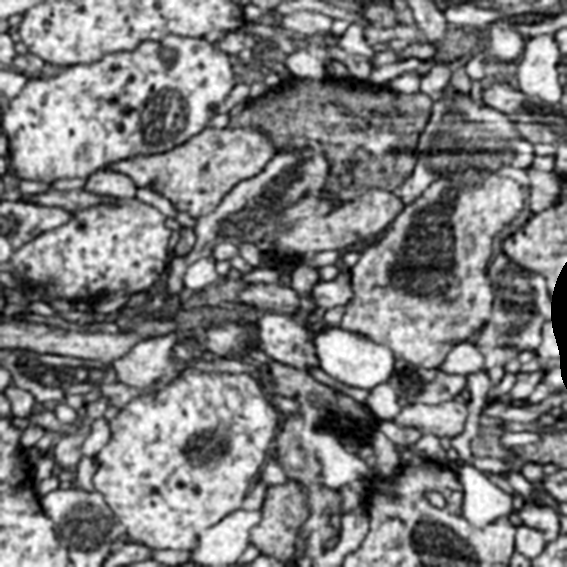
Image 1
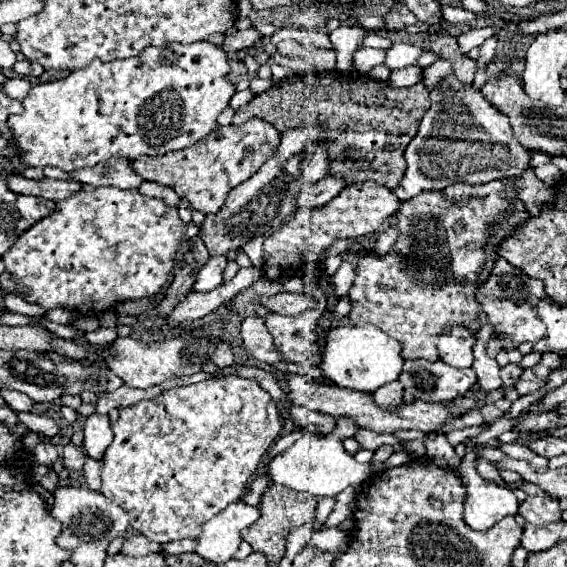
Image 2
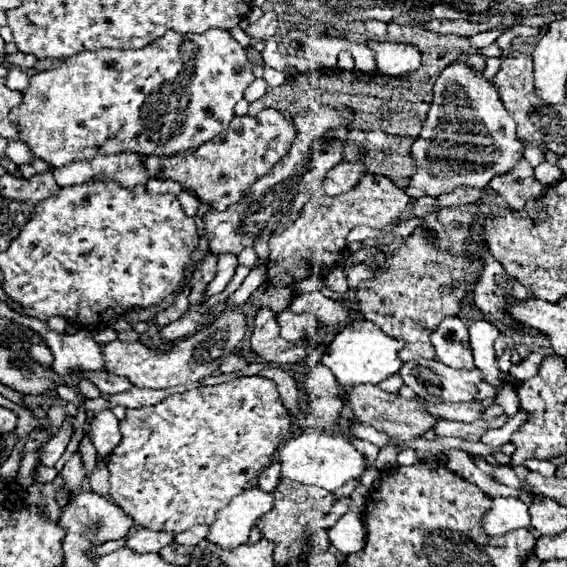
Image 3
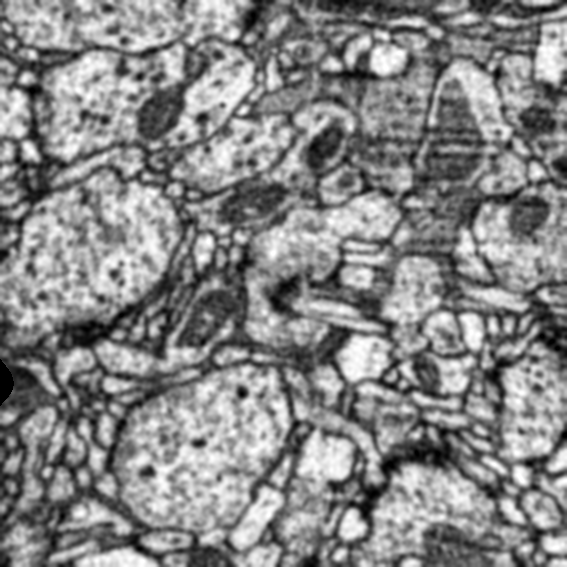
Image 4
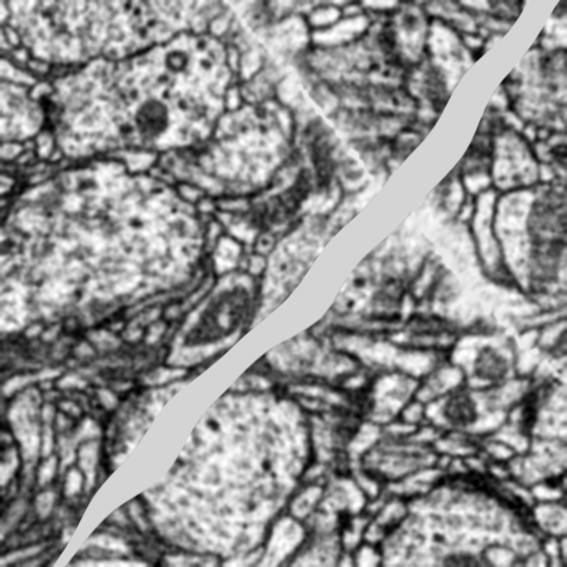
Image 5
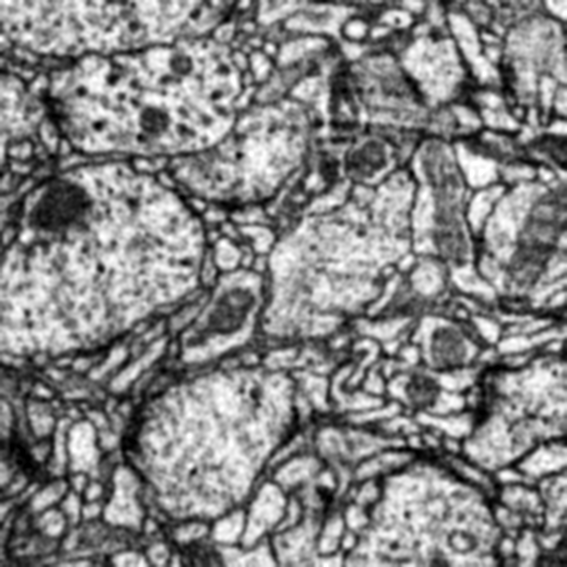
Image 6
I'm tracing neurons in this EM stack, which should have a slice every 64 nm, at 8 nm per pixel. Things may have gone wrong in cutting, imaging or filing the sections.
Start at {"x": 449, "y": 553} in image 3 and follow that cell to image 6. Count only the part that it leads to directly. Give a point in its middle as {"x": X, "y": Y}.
{"x": 410, "y": 531}

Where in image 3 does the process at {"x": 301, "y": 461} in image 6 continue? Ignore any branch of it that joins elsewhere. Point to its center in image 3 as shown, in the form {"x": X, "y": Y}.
{"x": 268, "y": 482}

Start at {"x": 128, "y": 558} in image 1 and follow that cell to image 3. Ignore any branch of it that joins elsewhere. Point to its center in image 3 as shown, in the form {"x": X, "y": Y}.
{"x": 144, "y": 541}

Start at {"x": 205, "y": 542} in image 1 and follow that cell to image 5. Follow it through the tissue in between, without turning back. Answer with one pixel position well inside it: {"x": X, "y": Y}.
{"x": 287, "y": 537}

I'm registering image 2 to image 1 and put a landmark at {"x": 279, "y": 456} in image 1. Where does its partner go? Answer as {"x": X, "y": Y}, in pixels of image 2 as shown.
{"x": 274, "y": 459}

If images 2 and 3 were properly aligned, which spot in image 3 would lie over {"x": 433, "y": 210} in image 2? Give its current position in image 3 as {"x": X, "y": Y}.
{"x": 435, "y": 209}

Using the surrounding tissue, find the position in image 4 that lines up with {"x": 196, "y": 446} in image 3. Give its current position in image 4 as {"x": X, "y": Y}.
{"x": 199, "y": 446}

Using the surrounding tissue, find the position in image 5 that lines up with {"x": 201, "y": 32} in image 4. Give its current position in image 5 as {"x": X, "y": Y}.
{"x": 174, "y": 30}

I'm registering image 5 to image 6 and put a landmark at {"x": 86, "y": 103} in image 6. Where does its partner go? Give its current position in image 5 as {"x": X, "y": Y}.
{"x": 90, "y": 106}

